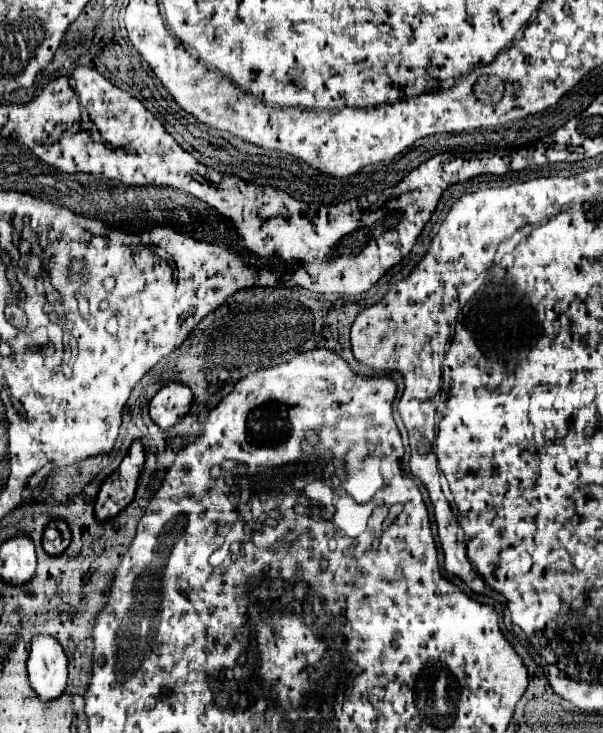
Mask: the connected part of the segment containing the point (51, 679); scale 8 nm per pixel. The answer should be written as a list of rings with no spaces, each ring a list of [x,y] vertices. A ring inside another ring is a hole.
[[[37,636],[27,660],[29,682],[41,702],[57,700],[67,684],[67,656],[51,636]]]

